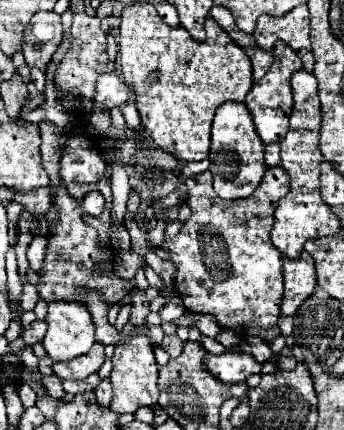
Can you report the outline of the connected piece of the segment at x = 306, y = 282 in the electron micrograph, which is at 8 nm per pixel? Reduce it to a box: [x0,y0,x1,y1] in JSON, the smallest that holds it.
[281,251,315,315]

